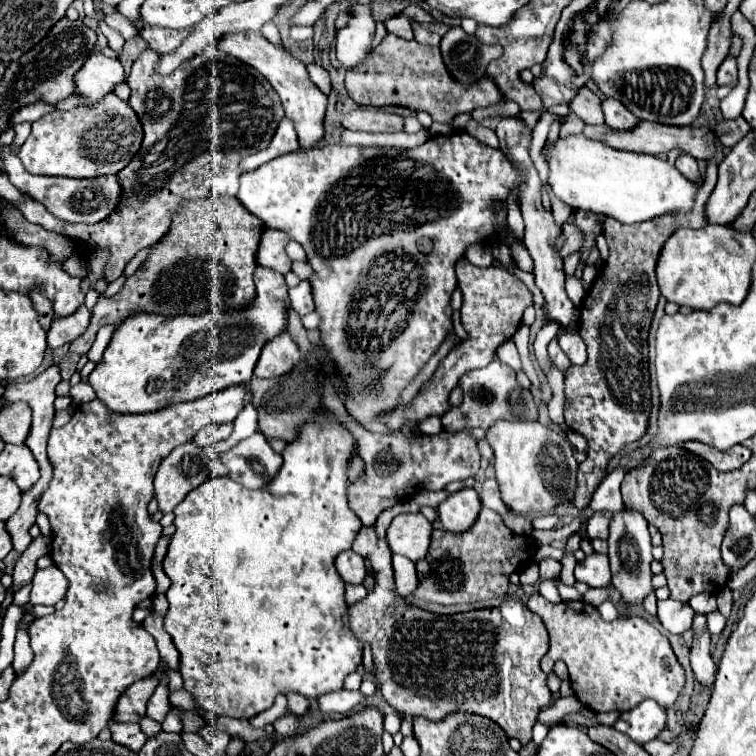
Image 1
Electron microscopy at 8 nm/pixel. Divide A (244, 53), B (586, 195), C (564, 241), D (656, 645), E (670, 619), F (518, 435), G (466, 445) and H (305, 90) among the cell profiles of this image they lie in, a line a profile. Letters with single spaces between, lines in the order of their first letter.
A H
B
C
D
E
F
G

